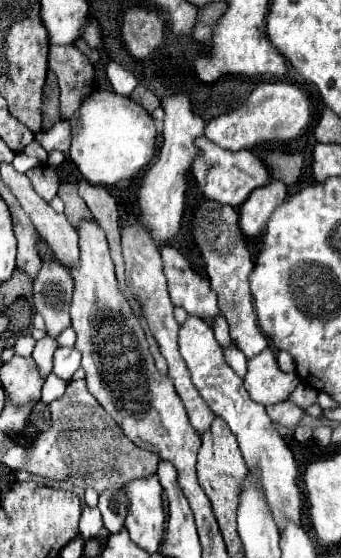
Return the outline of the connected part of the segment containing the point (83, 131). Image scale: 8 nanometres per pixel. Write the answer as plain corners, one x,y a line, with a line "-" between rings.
99,87
97,93
77,109
69,125
73,135
69,157
93,185
115,185
117,181
133,179
155,155
155,123
141,105
125,95

